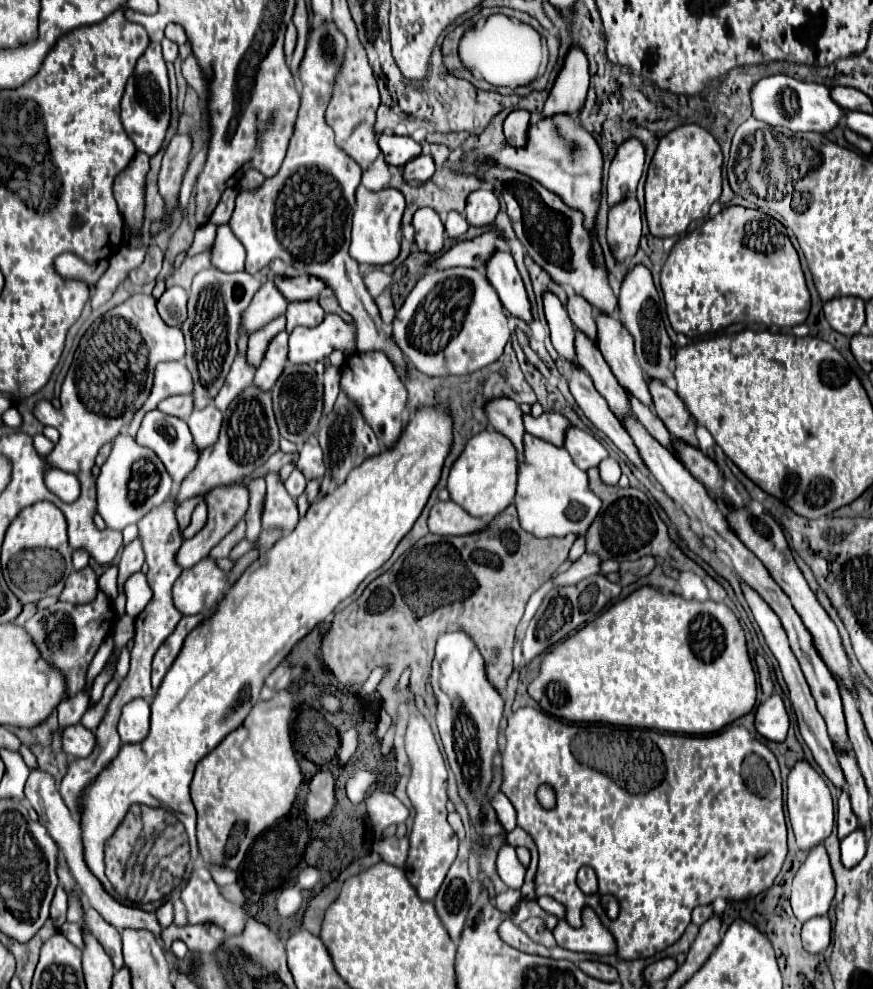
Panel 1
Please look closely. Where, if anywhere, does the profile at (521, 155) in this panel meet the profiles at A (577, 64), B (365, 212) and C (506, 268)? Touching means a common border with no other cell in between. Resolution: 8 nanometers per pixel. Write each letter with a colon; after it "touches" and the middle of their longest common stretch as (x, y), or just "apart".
A: touches (558, 113)
B: apart
C: apart

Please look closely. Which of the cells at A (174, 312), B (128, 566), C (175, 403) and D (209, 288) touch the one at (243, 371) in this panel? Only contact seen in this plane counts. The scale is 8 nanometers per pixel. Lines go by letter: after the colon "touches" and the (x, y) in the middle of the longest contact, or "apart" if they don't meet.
A: apart
B: apart
C: apart
D: touches (225, 379)

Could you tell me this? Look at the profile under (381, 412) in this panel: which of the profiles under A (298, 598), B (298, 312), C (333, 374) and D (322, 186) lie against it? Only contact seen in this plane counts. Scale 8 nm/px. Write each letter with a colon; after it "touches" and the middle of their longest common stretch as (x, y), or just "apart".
A: touches (396, 437)
B: apart
C: touches (340, 378)
D: touches (387, 357)

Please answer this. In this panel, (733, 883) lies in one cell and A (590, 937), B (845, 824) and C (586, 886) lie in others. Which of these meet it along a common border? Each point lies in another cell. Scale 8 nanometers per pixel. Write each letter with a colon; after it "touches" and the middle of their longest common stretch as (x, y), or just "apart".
A: touches (599, 921)
B: apart
C: touches (595, 877)

